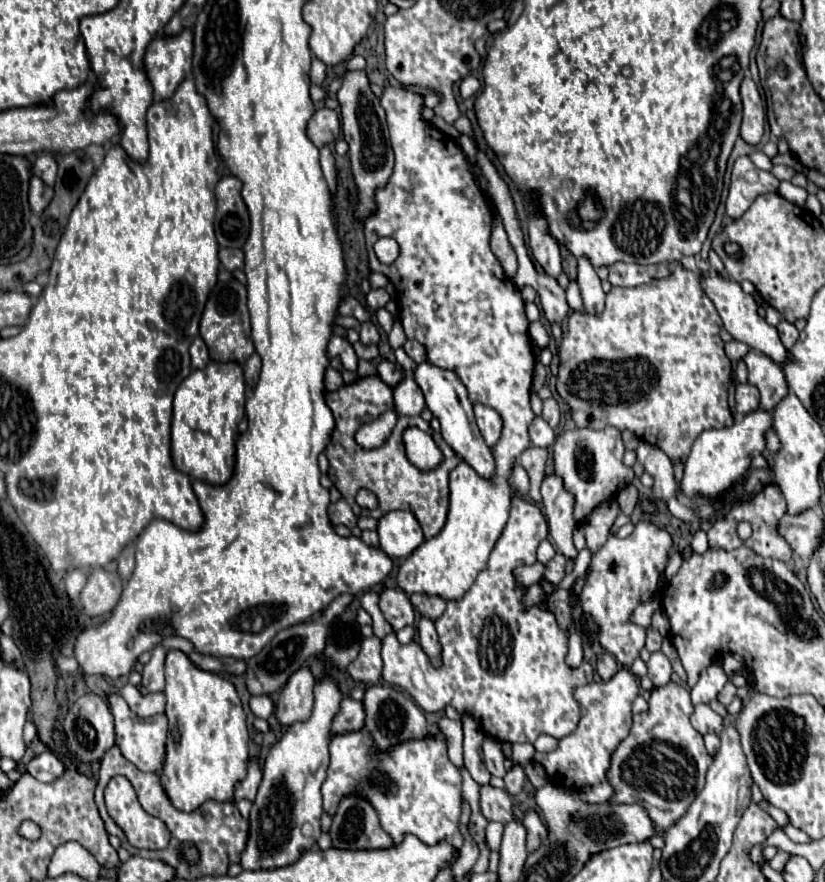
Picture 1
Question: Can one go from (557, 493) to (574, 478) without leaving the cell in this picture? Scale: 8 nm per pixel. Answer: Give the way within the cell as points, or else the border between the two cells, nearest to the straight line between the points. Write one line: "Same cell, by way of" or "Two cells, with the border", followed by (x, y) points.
Two cells, with the border (550, 469), (563, 479), (565, 488), (575, 495), (574, 517), (578, 525)

